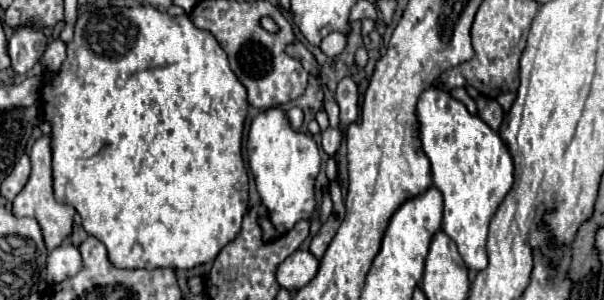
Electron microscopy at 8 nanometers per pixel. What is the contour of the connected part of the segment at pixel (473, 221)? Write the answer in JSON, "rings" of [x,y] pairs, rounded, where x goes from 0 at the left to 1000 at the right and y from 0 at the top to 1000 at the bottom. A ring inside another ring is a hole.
{"rings":[[[727,283],[710,290],[697,317],[690,383],[697,490],[714,537],[717,617],[730,630],[737,670],[733,770],[757,810],[770,883],[796,903],[806,890],[803,803],[810,737],[849,623],[849,530],[826,443],[780,383],[763,337]]]}

